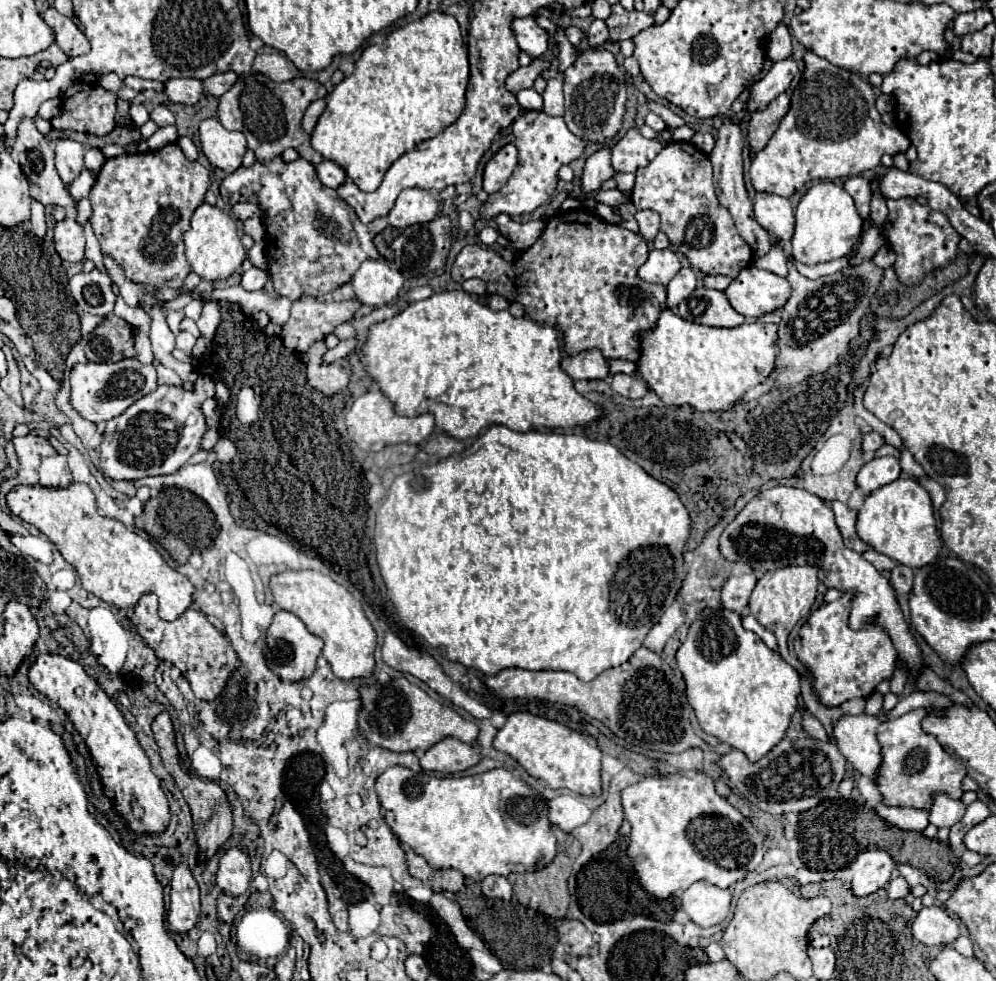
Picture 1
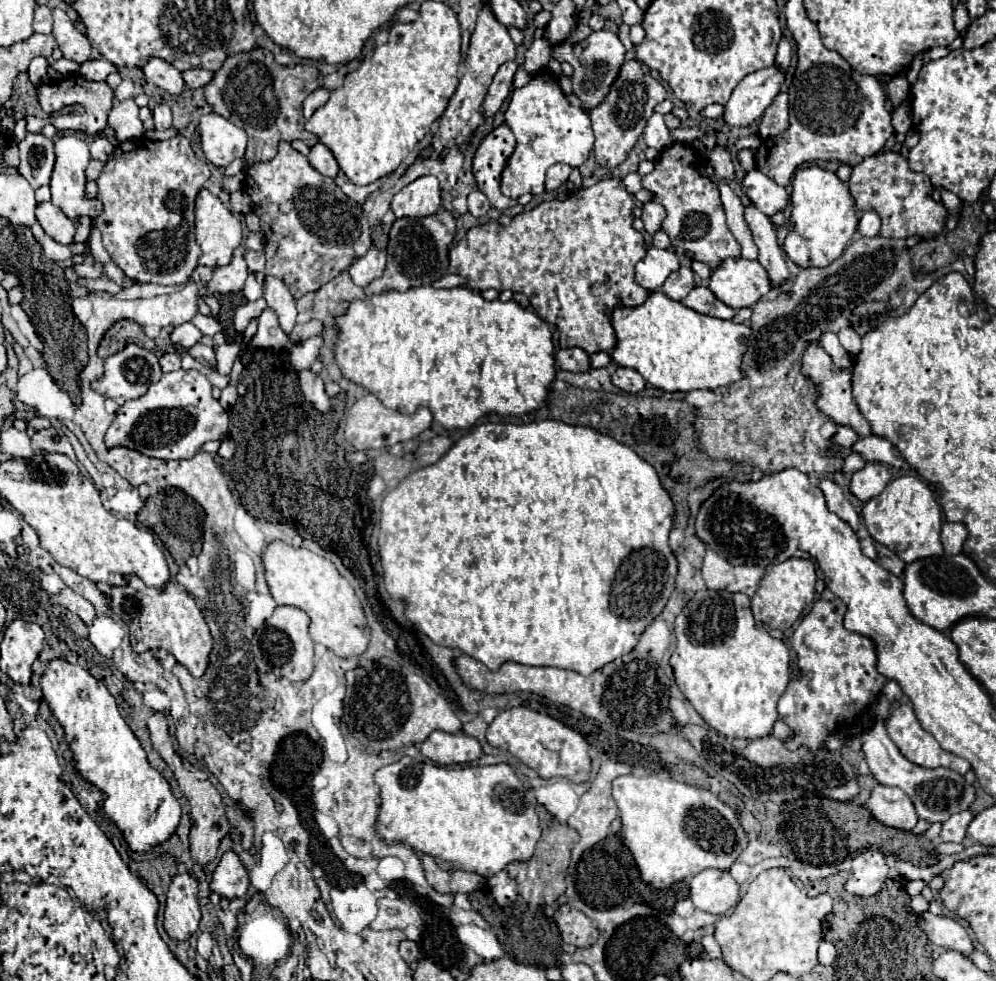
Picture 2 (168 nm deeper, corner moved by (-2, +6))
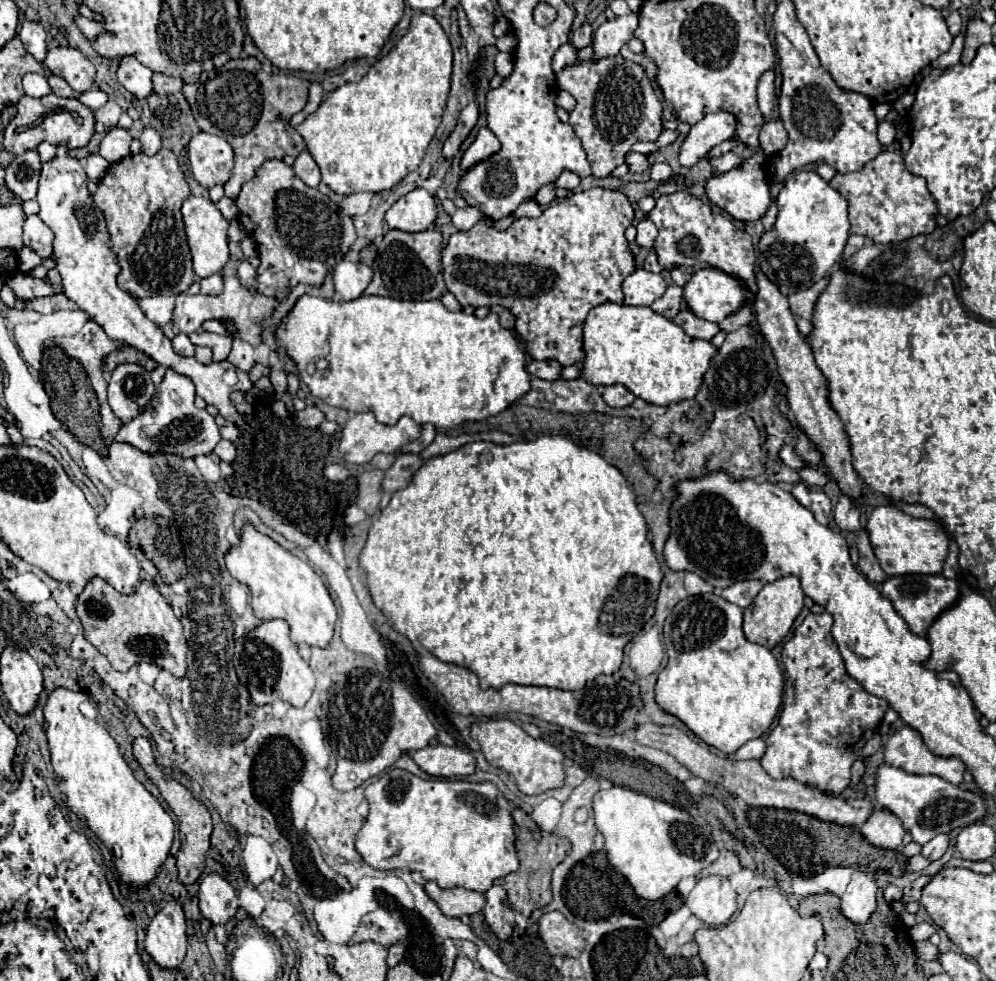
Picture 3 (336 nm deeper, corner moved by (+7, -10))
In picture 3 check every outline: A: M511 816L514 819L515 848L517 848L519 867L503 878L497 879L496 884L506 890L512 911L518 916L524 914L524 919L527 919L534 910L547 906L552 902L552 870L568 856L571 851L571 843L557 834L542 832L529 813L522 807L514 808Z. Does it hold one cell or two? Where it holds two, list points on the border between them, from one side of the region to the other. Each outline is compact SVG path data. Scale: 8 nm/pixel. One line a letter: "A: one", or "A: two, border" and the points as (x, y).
A: one

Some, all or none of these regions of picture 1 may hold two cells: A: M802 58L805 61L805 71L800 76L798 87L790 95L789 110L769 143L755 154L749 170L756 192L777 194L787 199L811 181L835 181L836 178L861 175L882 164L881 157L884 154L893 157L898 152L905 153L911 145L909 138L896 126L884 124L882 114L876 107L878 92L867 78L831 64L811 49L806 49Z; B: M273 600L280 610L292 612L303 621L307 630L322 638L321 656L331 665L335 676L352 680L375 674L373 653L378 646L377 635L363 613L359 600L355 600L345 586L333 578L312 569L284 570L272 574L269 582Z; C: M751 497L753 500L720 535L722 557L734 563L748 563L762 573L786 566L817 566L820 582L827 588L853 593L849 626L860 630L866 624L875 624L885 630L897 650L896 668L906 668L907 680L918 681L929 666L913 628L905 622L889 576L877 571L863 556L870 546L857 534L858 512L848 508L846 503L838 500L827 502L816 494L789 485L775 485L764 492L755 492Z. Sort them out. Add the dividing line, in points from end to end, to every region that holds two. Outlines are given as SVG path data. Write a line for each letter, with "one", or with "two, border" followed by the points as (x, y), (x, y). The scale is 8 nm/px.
A: one
B: one
C: two, border (827, 502), (844, 544), (862, 555)

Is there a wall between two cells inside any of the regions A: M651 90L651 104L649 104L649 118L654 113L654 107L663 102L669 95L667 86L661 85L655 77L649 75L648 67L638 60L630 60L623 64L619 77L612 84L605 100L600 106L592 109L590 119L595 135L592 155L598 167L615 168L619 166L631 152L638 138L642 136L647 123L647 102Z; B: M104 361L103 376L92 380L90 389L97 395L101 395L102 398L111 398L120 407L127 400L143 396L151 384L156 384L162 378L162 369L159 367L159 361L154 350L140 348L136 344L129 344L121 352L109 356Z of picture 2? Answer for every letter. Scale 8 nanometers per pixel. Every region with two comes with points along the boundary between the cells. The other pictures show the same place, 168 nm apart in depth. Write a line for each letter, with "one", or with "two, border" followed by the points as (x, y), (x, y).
A: one
B: one

